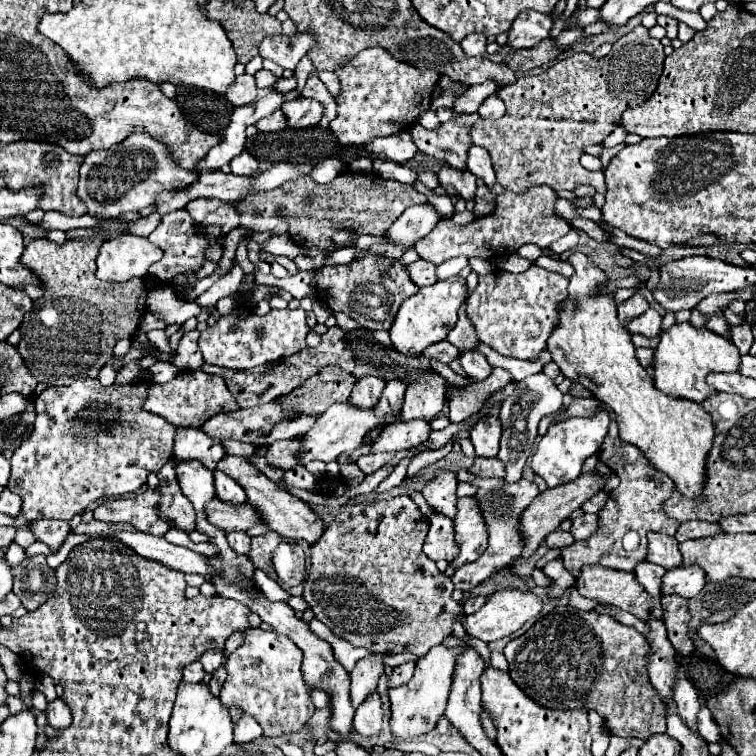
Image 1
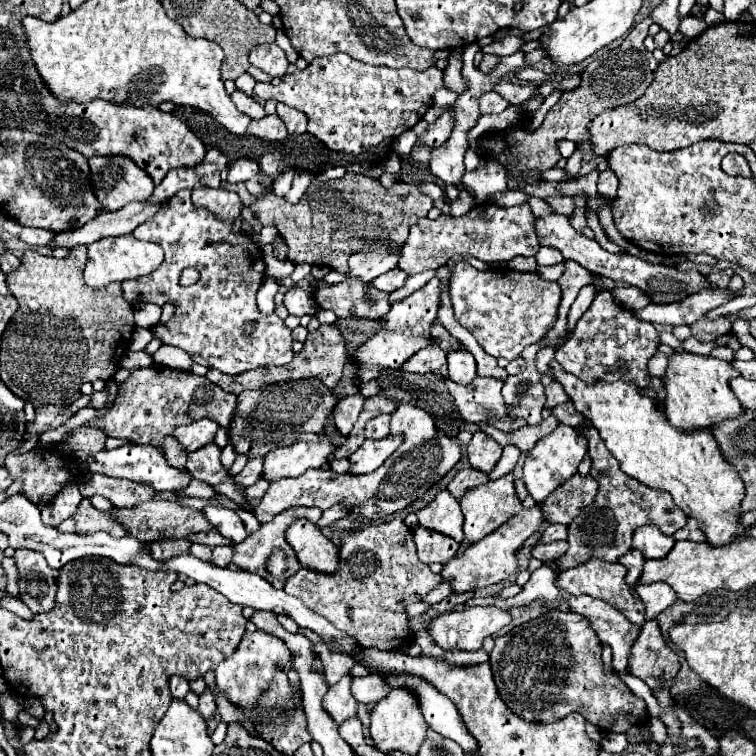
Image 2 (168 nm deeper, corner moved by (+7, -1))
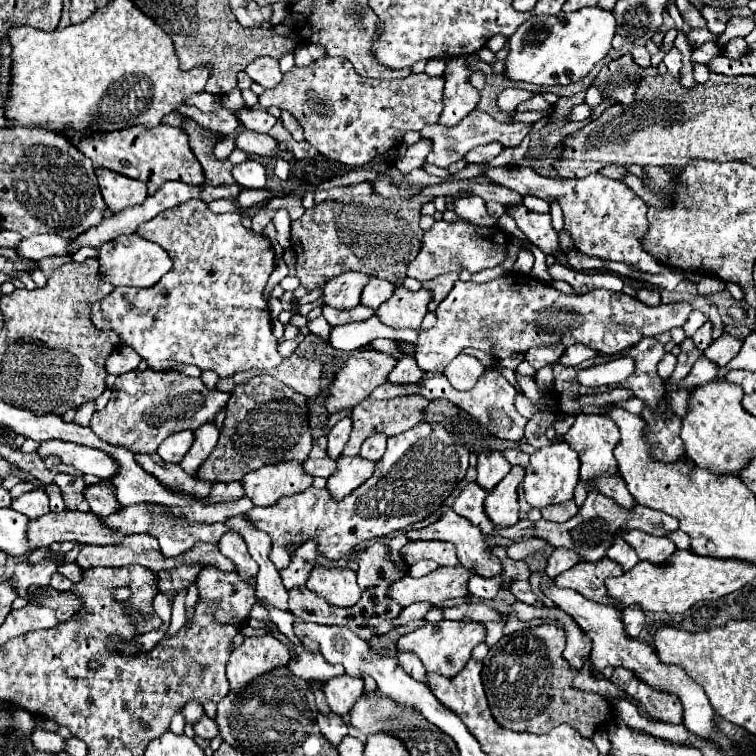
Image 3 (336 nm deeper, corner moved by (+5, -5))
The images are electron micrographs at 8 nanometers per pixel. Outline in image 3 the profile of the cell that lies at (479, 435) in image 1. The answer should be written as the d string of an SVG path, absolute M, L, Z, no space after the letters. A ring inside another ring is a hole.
M490 451L490 453L482 453L478 455L478 479L476 483L486 489L486 491L492 491L504 477L506 473L510 471L510 463L506 461L506 457L498 451Z

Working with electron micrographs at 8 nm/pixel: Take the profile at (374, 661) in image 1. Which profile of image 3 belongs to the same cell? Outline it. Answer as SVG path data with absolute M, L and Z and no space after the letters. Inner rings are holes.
M318 713L318 719L316 719L318 727L320 727L320 733L324 735L324 739L332 745L332 747L338 747L338 743L348 735L348 727L342 723L342 719L338 715L320 715Z

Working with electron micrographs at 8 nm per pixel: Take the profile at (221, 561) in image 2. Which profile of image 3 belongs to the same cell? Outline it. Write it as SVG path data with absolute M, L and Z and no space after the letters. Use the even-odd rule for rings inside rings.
M204 567L196 581L198 597L204 601L218 601L214 619L222 625L242 625L254 607L254 589L248 583L238 583L234 573L222 573L214 567Z

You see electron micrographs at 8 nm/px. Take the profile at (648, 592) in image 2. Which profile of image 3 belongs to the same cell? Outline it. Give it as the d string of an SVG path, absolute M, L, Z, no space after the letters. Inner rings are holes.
M628 607L622 611L622 623L624 623L624 633L628 637L638 637L638 633L644 627L644 613L640 607Z

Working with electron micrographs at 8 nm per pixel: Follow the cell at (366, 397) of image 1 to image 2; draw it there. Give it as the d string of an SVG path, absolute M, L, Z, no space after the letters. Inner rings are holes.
M362 393L348 395L348 397L344 397L344 399L338 401L338 405L336 405L336 409L334 409L332 415L334 415L334 423L336 423L336 427L338 427L338 431L342 435L348 435L352 431L358 415L362 411L364 401L366 401L366 397Z

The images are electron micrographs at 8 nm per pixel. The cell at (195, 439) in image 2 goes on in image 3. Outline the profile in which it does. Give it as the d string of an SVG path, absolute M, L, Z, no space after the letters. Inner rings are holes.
M180 431L174 433L170 437L166 437L160 445L158 445L158 455L166 461L166 463L180 463L182 457L186 455L186 451L190 449L190 443L194 441L194 433L192 431Z

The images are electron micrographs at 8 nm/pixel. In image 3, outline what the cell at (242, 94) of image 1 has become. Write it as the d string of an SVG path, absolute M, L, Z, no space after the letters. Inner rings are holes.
M242 109L238 113L238 119L246 129L254 133L268 133L276 125L276 119L264 109Z

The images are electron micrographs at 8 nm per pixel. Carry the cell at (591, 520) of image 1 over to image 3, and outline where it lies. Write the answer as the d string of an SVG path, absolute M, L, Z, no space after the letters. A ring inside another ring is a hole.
M530 537L530 539L522 539L522 541L516 541L512 543L510 547L506 547L506 553L510 559L516 559L516 561L522 561L524 557L540 551L546 547L546 541L544 539L538 539L538 537Z

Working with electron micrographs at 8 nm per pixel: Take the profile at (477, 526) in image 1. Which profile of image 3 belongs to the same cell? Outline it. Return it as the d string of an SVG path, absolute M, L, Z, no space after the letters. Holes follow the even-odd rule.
M514 465L510 473L498 483L498 487L486 497L486 513L494 521L496 529L510 527L518 521L518 485L524 479L524 469Z

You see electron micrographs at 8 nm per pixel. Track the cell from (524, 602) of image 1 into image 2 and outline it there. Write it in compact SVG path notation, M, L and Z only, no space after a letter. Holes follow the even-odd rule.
M472 605L472 607L464 607L458 611L450 611L444 613L440 617L436 617L428 631L434 639L436 645L440 645L442 649L462 649L462 651L476 651L482 647L482 641L490 635L496 635L502 627L506 627L512 621L512 615L496 605Z

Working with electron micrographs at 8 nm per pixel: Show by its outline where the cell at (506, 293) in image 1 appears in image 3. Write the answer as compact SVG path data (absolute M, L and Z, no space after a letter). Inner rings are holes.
M508 273L488 283L458 281L454 289L450 291L450 295L438 305L436 325L428 331L420 331L420 343L416 347L416 361L424 373L442 373L444 367L468 347L480 349L494 359L504 359L514 353L526 353L530 347L552 345L558 341L564 345L582 343L586 347L596 349L598 353L616 355L622 349L636 345L644 337L656 337L674 327L682 327L690 311L692 307L688 303L670 303L670 305L650 307L626 293L612 293L606 289L592 289L590 293L584 293L584 295L564 295L556 291L554 287L540 283L538 279L524 275L524 273Z

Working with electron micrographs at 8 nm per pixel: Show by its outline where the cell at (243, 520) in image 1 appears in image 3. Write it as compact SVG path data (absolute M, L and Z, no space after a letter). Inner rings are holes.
M80 511L46 513L38 519L32 519L28 523L26 535L32 551L64 541L104 545L104 543L118 543L124 539L122 535L116 535L108 527L104 527L96 515Z

